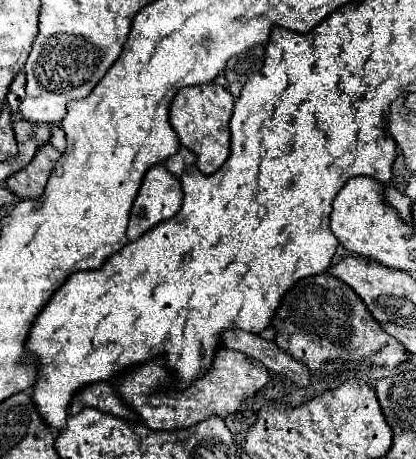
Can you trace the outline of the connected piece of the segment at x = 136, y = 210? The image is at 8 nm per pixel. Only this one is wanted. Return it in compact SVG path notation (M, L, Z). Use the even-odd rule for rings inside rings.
M153 166L139 188L139 194L131 208L131 220L127 228L127 238L137 240L149 228L163 220L173 218L181 208L183 192L179 180L165 170L165 166Z

